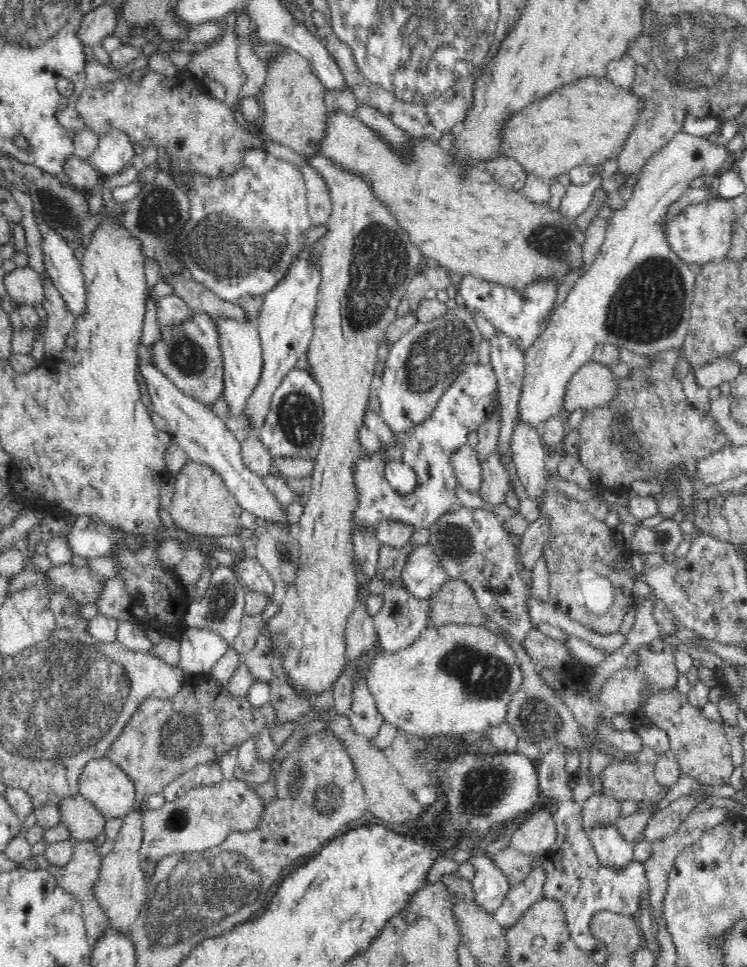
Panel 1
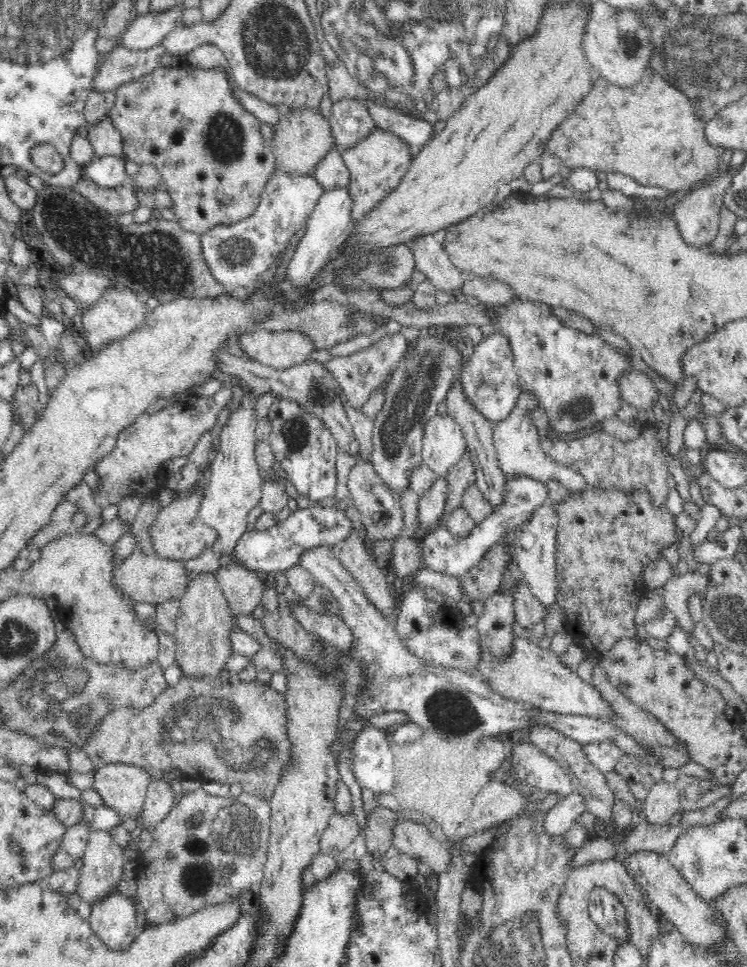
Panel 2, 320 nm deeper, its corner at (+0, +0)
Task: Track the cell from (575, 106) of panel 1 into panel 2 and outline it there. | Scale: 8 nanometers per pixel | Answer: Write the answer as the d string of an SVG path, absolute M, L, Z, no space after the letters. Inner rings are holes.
M647 68L641 79L642 82L638 86L644 86L642 90L646 92L644 94L646 98L640 100L642 104L636 102L636 106L632 106L628 110L630 116L620 114L622 92L626 98L628 90L634 92L638 88L633 86L619 87L611 82L606 82L605 78L594 80L590 92L582 97L582 102L578 104L578 108L571 112L570 116L563 120L562 124L559 124L558 128L555 128L554 132L550 134L546 150L558 156L561 164L569 168L586 167L594 171L622 173L633 178L642 186L658 186L658 188L665 188L672 193L681 190L688 192L711 178L715 178L720 173L718 166L720 166L720 156L724 152L724 147L708 143L704 136L704 126L707 122L700 121L700 115L698 115L696 107L690 103L688 96L674 87L672 83L666 82L666 79L652 68Z

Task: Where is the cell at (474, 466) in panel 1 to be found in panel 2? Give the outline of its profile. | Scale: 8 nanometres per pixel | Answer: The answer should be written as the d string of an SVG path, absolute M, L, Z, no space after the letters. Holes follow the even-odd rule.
M437 414L435 417L430 417L430 420L423 428L423 446L421 452L421 462L429 466L438 477L444 477L454 466L462 455L466 452L467 442L461 431L460 425L447 414Z

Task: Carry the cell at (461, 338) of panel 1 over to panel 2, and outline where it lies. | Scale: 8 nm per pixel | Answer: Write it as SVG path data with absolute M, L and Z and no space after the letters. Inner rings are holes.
M446 327L432 329L427 336L418 336L410 344L415 344L415 350L407 348L406 353L402 356L398 366L390 374L388 382L383 386L385 392L385 401L382 409L375 417L374 430L372 435L372 452L371 463L374 470L380 475L383 482L393 492L404 490L410 486L410 470L418 468L421 462L421 452L423 446L423 428L438 412L438 404L445 402L446 395L454 388L456 382L461 382L462 376L462 355L456 348L456 343L452 339L446 339L443 335Z

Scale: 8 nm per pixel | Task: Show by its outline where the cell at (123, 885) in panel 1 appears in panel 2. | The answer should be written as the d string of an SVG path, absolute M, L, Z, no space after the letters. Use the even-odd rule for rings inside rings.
M163 780L150 783L140 814L143 817L142 828L152 830L154 826L166 818L176 801L177 797L172 791L171 784Z

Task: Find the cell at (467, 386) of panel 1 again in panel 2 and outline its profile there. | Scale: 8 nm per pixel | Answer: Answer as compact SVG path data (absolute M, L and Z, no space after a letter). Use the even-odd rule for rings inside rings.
M495 330L493 334L483 337L474 346L473 354L468 358L462 370L461 384L466 399L492 424L505 419L516 406L522 394L519 375L514 368L514 353L504 333Z

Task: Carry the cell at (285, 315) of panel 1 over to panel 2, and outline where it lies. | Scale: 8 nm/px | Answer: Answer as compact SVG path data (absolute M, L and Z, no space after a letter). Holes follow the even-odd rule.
M336 187L322 193L316 208L308 216L306 222L305 234L298 242L298 247L288 264L286 279L298 290L310 286L316 276L324 270L324 266L330 262L334 251L340 244L344 243L352 226L352 195L348 187Z

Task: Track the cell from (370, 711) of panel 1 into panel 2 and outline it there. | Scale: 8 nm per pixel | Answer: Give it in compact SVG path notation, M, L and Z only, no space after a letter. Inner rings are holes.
M353 810L346 814L334 812L322 832L319 842L321 853L338 857L358 834L359 827Z

